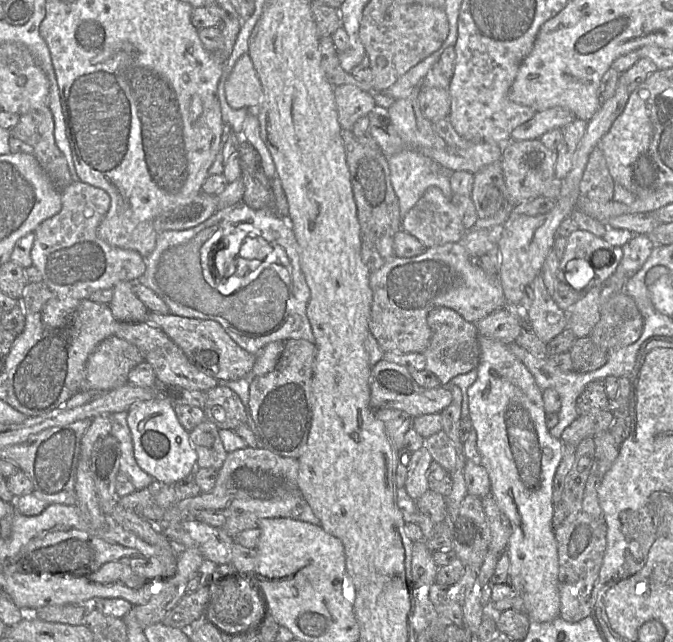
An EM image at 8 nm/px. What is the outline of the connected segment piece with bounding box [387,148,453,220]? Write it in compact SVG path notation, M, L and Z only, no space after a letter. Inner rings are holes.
M411 148L387 157L401 220L431 186L438 187L445 197L452 197L450 172L435 160Z

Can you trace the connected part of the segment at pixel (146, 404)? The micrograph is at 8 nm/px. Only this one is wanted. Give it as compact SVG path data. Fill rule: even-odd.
M151 399L133 403L127 412L134 457L139 467L153 479L173 485L195 472L197 453L190 442L190 433L179 423L174 406Z

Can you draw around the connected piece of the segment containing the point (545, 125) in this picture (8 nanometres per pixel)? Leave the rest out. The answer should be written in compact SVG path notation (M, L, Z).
M552 107L538 111L527 122L511 132L512 141L539 139L546 132L561 129L575 119L570 110L563 107Z

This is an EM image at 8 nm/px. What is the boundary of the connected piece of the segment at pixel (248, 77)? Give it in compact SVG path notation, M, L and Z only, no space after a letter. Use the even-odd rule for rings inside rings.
M249 53L242 55L233 67L225 84L228 104L234 109L255 109L263 98L260 78Z

